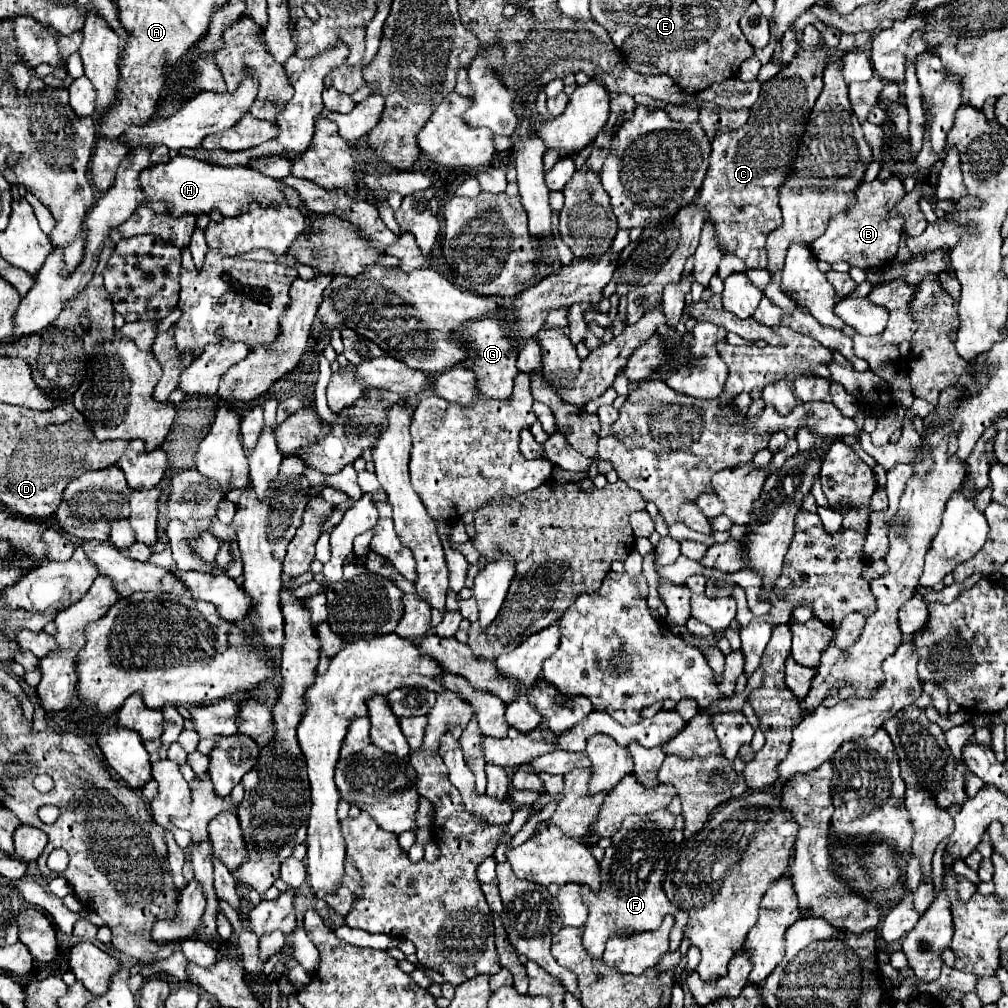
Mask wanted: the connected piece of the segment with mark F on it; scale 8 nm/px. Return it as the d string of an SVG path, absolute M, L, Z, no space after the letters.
M667 810L651 812L645 816L629 816L611 836L611 846L605 850L603 862L607 872L619 872L619 886L599 894L591 892L591 888L581 888L581 900L589 910L583 928L583 948L593 958L601 958L611 936L653 932L657 926L661 926L665 914L673 912L673 906L661 886L665 872L665 848L671 840L673 820L675 816Z

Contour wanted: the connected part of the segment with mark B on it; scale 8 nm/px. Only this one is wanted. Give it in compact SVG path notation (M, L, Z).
M891 176L887 182L873 180L869 184L861 184L859 190L855 192L855 200L839 214L835 214L825 230L823 236L819 236L813 244L811 250L813 254L823 260L823 262L847 262L851 266L859 268L887 268L899 248L901 240L901 228L903 228L903 218L887 218L889 210L895 208L895 204L905 196L903 182L897 176Z

